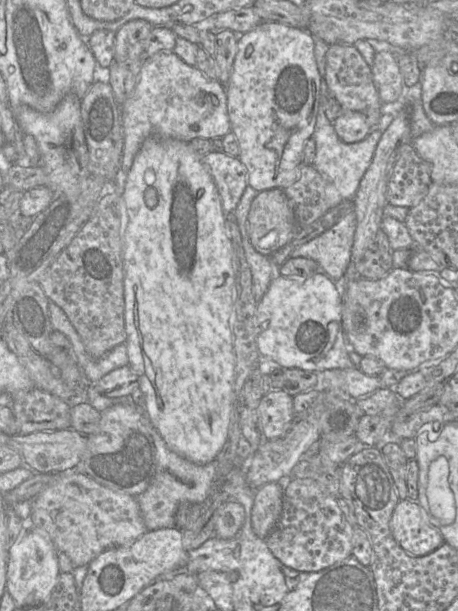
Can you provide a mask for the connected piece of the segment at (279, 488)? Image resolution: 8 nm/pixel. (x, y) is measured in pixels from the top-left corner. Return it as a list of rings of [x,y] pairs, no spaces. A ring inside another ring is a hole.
[[[270,482],[255,491],[251,511],[252,530],[266,539],[277,525],[283,510],[284,482]]]

